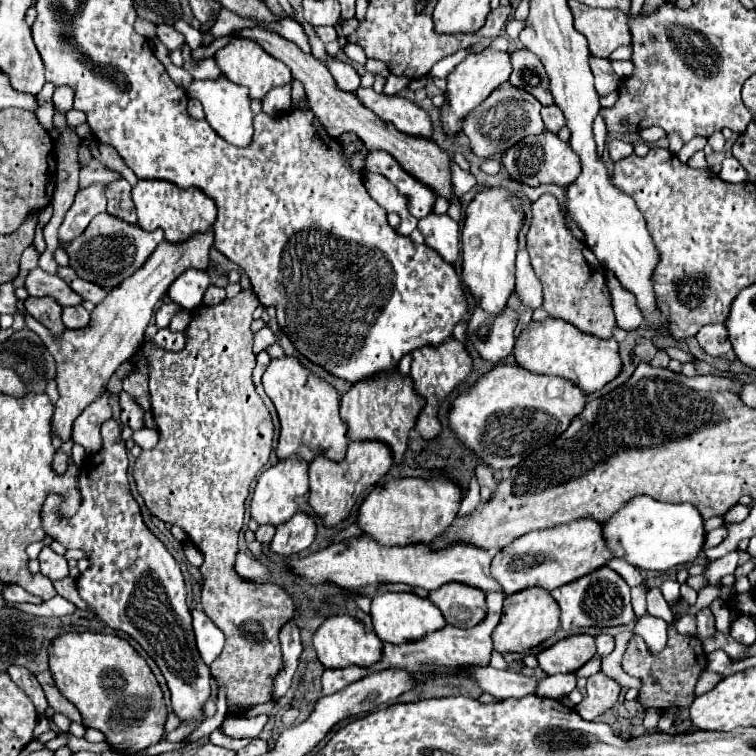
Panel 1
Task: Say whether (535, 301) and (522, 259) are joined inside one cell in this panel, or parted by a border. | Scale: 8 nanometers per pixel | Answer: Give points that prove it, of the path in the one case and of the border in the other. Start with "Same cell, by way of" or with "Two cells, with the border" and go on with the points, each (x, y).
Same cell, by way of (525, 280)

